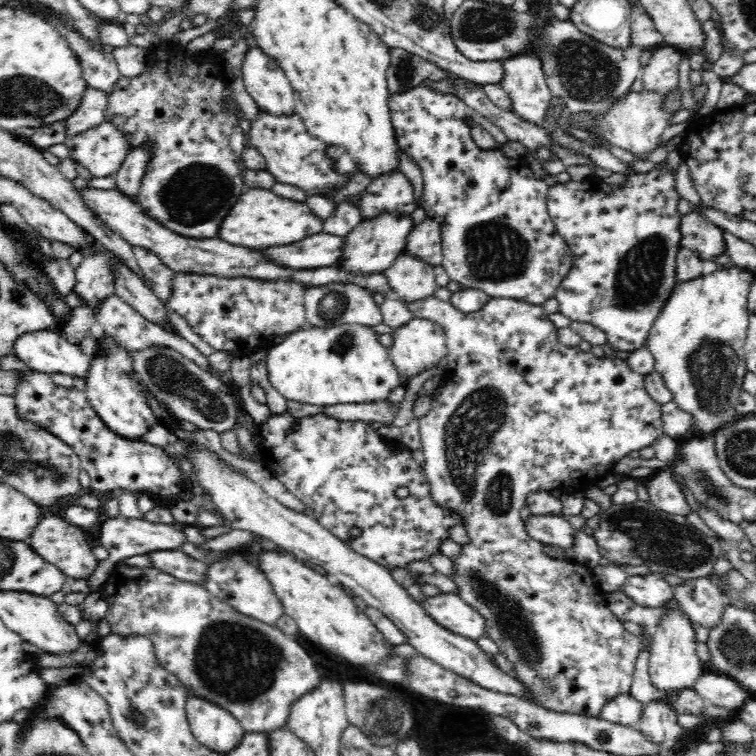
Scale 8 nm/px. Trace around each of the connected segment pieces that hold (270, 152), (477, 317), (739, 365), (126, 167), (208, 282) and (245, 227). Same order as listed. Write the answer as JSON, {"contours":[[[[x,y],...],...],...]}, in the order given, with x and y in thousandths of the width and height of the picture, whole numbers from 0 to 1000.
{"contours":[[[[341,143],[341,156],[331,159],[332,173],[327,193],[335,193],[353,214],[353,226],[365,234],[365,241],[393,246],[407,259],[434,257],[434,253],[454,247],[466,233],[447,226],[446,212],[431,205],[434,190],[410,177],[394,149],[362,153]]],[[[574,390],[536,401],[550,421],[577,425],[590,443],[591,472],[603,479],[602,488],[593,495],[590,505],[582,521],[571,529],[571,540],[563,550],[556,553],[556,578],[561,601],[561,626],[570,648],[570,660],[579,668],[607,680],[612,685],[612,696],[619,705],[622,717],[611,722],[608,731],[598,737],[599,761],[598,770],[606,775],[604,787],[614,792],[624,804],[628,804],[640,817],[643,824],[642,841],[659,853],[664,868],[677,878],[675,888],[683,898],[693,906],[694,925],[701,930],[718,934],[725,939],[746,944],[763,944],[770,947],[794,946],[799,931],[807,929],[817,918],[832,915],[837,902],[839,881],[844,873],[848,851],[841,840],[828,835],[821,820],[803,803],[803,795],[796,794],[796,783],[786,775],[778,775],[772,770],[772,762],[765,759],[762,746],[751,746],[751,741],[728,738],[720,730],[720,721],[698,709],[693,689],[688,684],[688,672],[693,669],[693,661],[704,651],[725,651],[734,646],[745,649],[774,651],[779,643],[787,640],[794,632],[802,630],[812,614],[825,603],[861,590],[876,577],[877,557],[874,534],[864,529],[854,512],[852,512],[852,496],[841,493],[828,475],[808,475],[804,471],[788,472],[782,464],[772,466],[767,459],[753,459],[741,454],[735,438],[738,433],[725,422],[726,413],[717,403],[708,403],[681,394],[649,394],[638,410],[615,414],[606,410],[595,398],[581,397]]],[[[971,351],[929,362],[910,373],[897,373],[884,393],[884,402],[877,405],[860,435],[854,456],[866,474],[866,491],[878,501],[890,532],[907,548],[915,548],[918,577],[942,575],[968,557],[979,556],[974,533],[983,515],[981,503],[989,492],[984,458],[989,434],[989,384],[997,361]]],[[[190,188],[188,193],[172,200],[164,214],[152,228],[152,249],[169,262],[179,262],[200,208],[200,188]]],[[[233,361],[228,369],[228,389],[218,398],[222,409],[242,418],[257,439],[280,458],[283,464],[302,464],[306,470],[327,470],[343,460],[352,444],[370,444],[407,430],[401,389],[403,378],[397,373],[370,370],[347,372],[331,366],[296,368],[275,362]]],[[[325,249],[315,263],[315,270],[296,288],[291,302],[291,315],[325,325],[325,328],[352,328],[352,325],[373,325],[394,320],[405,312],[426,308],[427,292],[401,267],[390,267],[374,262],[362,254],[348,249]]]]}

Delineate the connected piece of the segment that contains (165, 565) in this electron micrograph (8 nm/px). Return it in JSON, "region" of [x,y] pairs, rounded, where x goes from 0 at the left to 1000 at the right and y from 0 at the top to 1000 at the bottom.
{"region":[[[217,728],[193,730],[202,749],[226,759],[238,767],[257,770],[265,775],[272,770],[272,751],[275,747],[266,741],[254,738],[243,729]]]}

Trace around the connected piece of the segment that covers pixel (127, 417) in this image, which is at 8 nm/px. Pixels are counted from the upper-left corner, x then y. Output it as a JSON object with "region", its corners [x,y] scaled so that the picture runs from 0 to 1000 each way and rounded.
{"region":[[[138,442],[132,447],[131,464],[119,472],[112,520],[122,541],[148,573],[161,579],[188,582],[196,569],[212,561],[212,557],[198,541],[190,522],[190,508],[176,488],[175,467]]]}

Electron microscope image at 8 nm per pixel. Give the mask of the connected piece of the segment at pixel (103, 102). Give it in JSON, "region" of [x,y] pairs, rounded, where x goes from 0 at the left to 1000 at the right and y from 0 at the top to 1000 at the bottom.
{"region":[[[115,114],[101,148],[85,159],[87,180],[98,180],[135,164],[140,159],[143,128],[140,122]]]}

